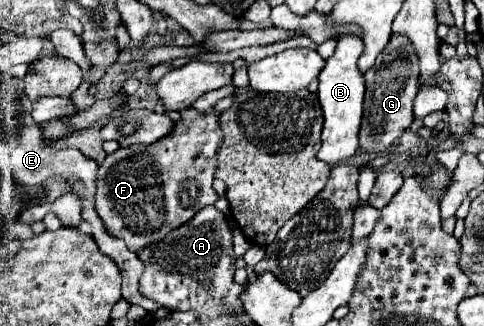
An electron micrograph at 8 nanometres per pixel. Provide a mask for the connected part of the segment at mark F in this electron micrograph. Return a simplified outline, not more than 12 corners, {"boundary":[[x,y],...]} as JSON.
{"boundary":[[181,111],[97,169],[95,207],[131,251],[213,205],[217,113]]}

